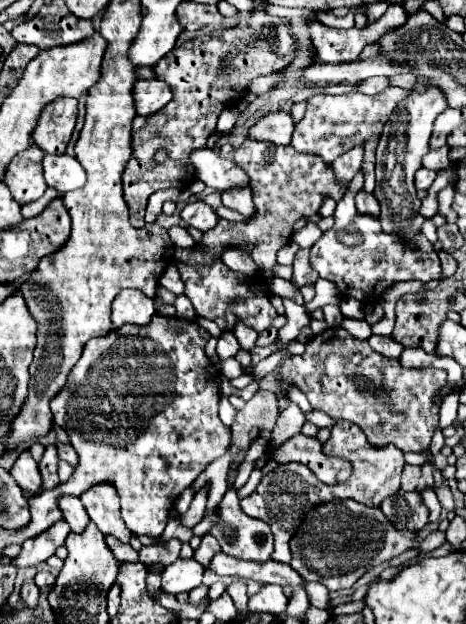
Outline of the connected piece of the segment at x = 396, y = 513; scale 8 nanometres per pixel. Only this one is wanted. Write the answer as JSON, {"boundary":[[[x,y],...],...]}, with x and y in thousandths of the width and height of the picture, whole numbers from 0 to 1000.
{"boundary":[[[856,785],[848,795],[822,801],[822,824],[839,833],[839,840],[856,849],[903,849],[916,840],[921,817],[903,801],[899,788],[865,788]]]}

